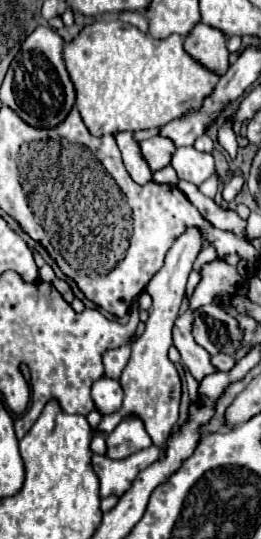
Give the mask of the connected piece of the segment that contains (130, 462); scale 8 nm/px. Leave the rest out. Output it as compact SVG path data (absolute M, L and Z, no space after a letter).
M155 445L141 449L121 461L111 461L105 455L93 455L91 467L97 473L99 483L101 483L101 493L99 493L101 499L105 499L109 495L121 497L131 487L131 483L135 481L139 471L143 471L145 467L149 467L151 463L155 463L161 457L163 457L163 449L159 449Z

